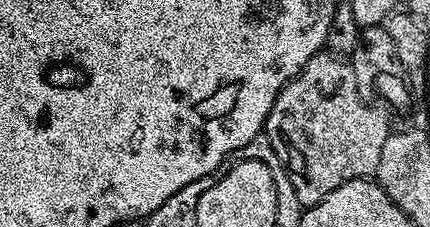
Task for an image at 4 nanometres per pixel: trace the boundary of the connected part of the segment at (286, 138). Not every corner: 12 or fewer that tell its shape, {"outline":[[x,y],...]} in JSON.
{"outline":[[327,50],[264,132],[300,206],[375,177],[390,127]]}

